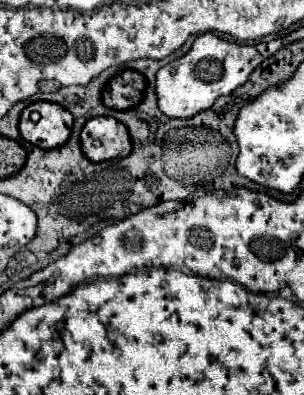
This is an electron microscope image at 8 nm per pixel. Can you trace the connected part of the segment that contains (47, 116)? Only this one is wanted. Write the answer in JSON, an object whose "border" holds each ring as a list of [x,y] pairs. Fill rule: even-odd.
{"border":[[[32,102],[22,110],[18,130],[22,140],[42,150],[52,150],[68,140],[72,122],[74,116],[58,104]]]}

